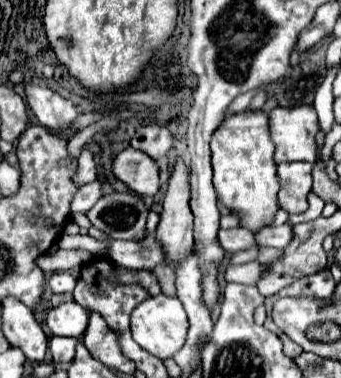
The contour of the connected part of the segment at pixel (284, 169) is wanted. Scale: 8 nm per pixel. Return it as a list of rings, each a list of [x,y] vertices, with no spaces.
[[[281,163],[277,175],[281,184],[281,209],[287,213],[303,213],[307,209],[305,197],[311,191],[311,163]]]

